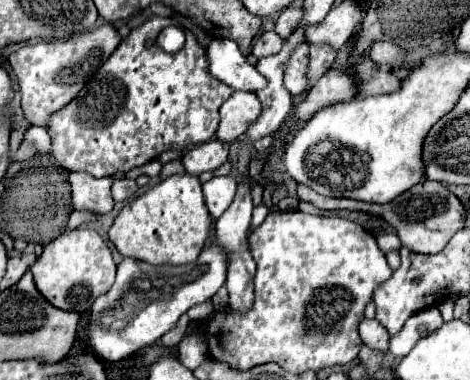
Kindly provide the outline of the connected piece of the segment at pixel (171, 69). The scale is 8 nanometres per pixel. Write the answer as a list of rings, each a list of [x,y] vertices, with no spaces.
[[[152,17],[140,27],[132,29],[118,49],[106,59],[106,63],[96,71],[96,75],[82,87],[82,91],[56,113],[50,115],[46,129],[52,141],[50,155],[66,171],[86,171],[96,177],[114,175],[116,171],[130,171],[140,167],[168,149],[190,149],[202,141],[214,137],[220,115],[220,105],[234,93],[232,87],[214,79],[208,71],[206,49],[196,41],[190,31],[186,33],[186,43],[176,53],[166,53],[158,43],[158,35],[164,27],[176,25],[178,21],[170,17]]]

